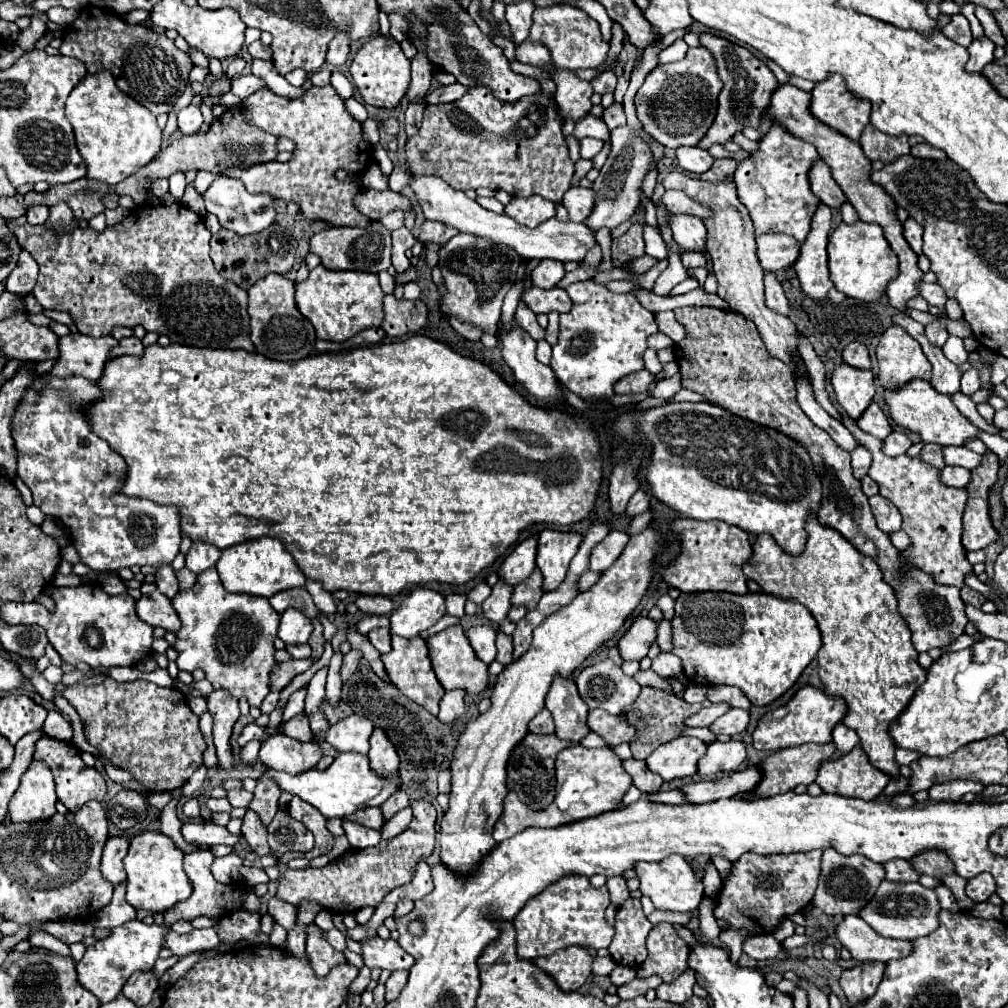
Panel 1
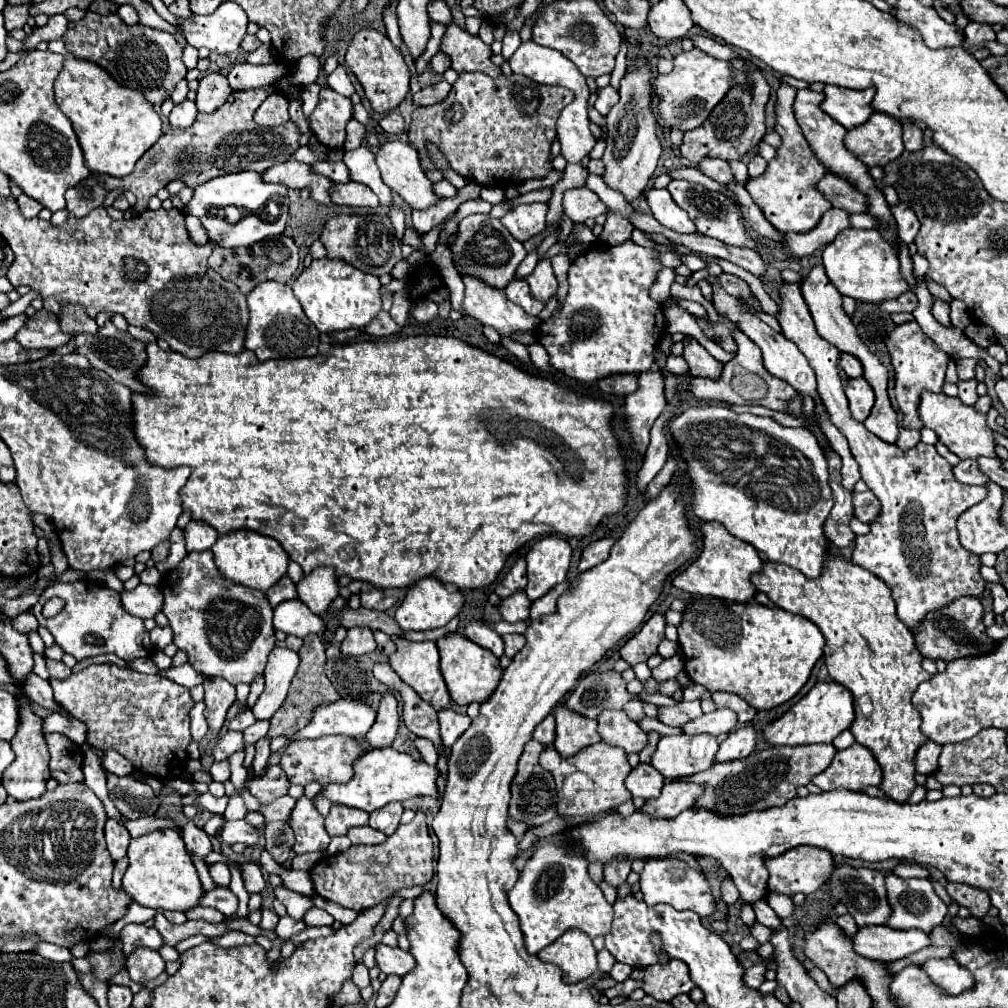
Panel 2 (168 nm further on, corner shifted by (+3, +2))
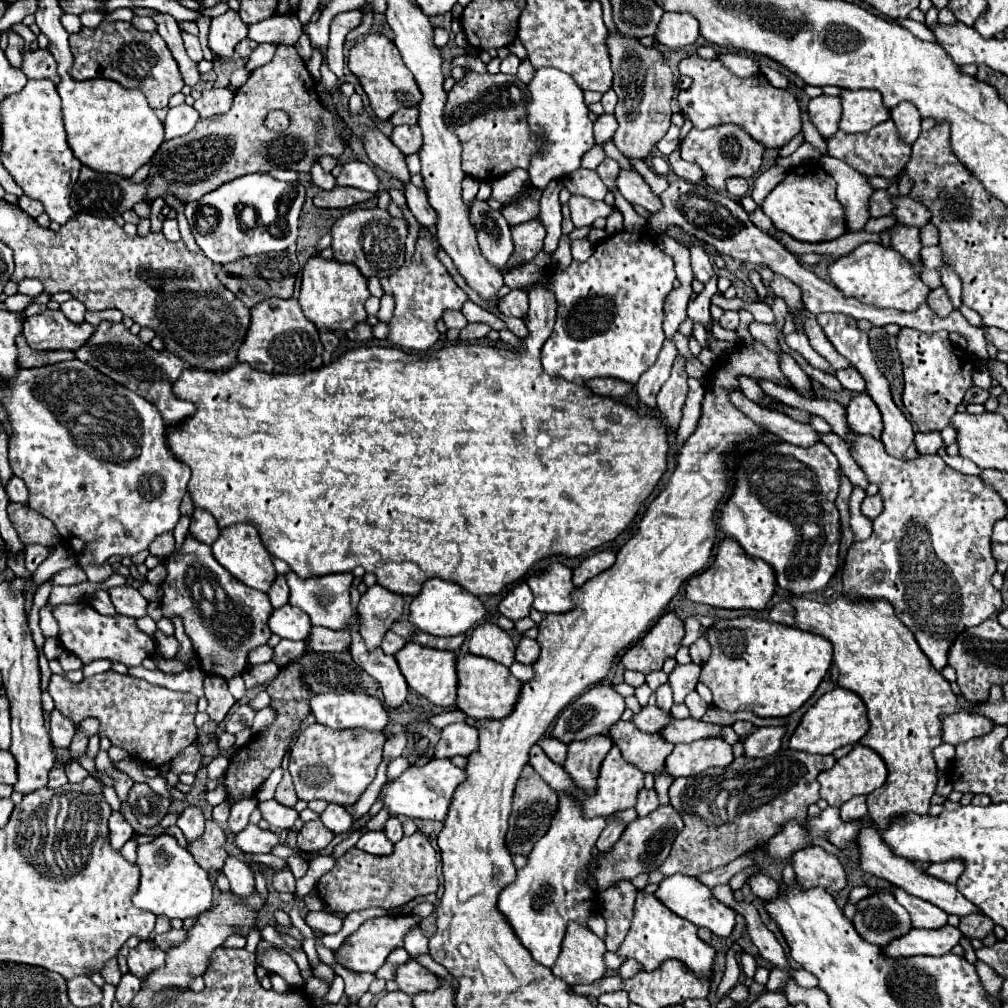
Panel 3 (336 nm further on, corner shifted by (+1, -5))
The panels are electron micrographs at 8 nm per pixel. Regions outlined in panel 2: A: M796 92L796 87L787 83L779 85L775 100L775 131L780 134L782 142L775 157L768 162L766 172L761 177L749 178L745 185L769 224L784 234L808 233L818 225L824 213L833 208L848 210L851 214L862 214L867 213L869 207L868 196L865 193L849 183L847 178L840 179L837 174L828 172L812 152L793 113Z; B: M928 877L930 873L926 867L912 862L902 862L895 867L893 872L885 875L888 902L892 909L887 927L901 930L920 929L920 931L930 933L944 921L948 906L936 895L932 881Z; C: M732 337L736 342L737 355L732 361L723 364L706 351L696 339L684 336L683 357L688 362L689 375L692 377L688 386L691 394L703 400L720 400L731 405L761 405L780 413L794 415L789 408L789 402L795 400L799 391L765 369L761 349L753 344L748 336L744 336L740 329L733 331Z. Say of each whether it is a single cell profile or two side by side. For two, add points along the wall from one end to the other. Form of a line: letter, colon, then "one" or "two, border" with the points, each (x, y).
A: two, border (828, 173), (818, 182), (817, 187), (823, 192), (833, 207)
B: two, border (892, 872), (902, 878), (927, 878)
C: two, border (723, 364), (720, 376), (717, 379), (708, 379), (703, 376), (692, 377)

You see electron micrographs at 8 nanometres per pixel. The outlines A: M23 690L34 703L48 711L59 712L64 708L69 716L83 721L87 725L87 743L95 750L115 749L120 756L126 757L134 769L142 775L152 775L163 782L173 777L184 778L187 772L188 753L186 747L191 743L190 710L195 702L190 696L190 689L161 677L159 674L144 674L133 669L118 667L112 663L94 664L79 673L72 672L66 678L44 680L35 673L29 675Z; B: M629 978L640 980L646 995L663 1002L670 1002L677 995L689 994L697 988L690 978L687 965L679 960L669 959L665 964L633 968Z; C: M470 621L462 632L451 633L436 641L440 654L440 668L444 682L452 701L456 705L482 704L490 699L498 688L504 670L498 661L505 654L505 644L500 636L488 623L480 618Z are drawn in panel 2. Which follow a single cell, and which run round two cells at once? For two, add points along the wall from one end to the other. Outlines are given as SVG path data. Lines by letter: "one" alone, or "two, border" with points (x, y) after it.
A: two, border (49, 680), (53, 697), (61, 707)
B: one
C: two, border (463, 632), (467, 638), (487, 648), (498, 657)

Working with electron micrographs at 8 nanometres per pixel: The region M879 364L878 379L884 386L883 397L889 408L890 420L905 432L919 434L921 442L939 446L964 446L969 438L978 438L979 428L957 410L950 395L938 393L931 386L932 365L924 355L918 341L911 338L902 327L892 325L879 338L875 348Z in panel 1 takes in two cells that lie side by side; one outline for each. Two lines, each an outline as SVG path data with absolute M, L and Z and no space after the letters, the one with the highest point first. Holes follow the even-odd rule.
M895 324L880 336L875 355L884 388L896 388L913 379L930 381L932 377L932 365L920 343Z
M913 379L896 388L885 388L883 397L889 408L890 420L905 432L919 434L921 442L939 446L964 446L969 438L978 438L979 428L957 410L950 395L938 393L930 381Z

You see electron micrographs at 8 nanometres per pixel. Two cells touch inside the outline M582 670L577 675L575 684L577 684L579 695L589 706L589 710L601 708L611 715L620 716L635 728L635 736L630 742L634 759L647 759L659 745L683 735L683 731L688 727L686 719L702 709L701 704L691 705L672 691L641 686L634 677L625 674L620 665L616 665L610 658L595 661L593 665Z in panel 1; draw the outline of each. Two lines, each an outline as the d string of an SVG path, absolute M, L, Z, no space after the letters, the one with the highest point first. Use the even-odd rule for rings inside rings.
M610 658L595 661L582 670L575 684L589 710L601 708L611 715L621 716L641 692L640 683L625 674Z
M641 686L641 692L621 713L621 718L635 728L635 736L630 742L632 758L644 760L657 749L659 745L676 739L683 735L683 731L687 729L686 719L691 718L695 713L702 709L701 704L692 704L675 695L672 691L658 689L652 686Z

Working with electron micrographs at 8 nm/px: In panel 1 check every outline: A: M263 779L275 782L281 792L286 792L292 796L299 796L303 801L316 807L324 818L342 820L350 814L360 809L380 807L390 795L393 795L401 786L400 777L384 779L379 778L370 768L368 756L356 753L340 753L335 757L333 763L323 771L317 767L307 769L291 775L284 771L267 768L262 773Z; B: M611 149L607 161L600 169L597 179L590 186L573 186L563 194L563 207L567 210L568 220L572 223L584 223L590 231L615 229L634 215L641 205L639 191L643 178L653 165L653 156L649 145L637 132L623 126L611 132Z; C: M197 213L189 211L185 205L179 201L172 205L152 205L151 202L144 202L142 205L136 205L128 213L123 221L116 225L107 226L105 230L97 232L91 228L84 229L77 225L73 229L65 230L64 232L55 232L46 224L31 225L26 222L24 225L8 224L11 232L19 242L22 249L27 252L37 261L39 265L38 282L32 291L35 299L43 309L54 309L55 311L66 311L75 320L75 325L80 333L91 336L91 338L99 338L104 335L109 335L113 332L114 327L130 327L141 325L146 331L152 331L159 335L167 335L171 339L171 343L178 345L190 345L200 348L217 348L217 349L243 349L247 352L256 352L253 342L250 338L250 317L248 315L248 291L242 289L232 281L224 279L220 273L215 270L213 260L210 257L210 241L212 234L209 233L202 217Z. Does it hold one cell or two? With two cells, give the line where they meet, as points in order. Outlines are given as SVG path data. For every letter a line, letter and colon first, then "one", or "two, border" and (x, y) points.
A: one
B: two, border (590, 185), (593, 193), (593, 204), (584, 222)
C: one

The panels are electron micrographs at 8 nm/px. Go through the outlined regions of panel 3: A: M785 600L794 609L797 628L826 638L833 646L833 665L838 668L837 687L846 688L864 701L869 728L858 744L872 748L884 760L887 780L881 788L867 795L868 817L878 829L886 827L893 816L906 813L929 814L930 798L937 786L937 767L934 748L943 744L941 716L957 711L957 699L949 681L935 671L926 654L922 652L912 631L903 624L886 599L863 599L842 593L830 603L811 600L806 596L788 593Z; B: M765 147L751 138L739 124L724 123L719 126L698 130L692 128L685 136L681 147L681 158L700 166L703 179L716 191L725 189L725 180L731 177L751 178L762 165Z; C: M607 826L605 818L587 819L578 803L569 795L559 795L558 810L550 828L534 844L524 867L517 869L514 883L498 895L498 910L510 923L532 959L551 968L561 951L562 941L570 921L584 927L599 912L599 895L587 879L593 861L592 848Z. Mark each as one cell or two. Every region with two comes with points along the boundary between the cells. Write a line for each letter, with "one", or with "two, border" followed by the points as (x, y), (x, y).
A: one
B: one
C: one

